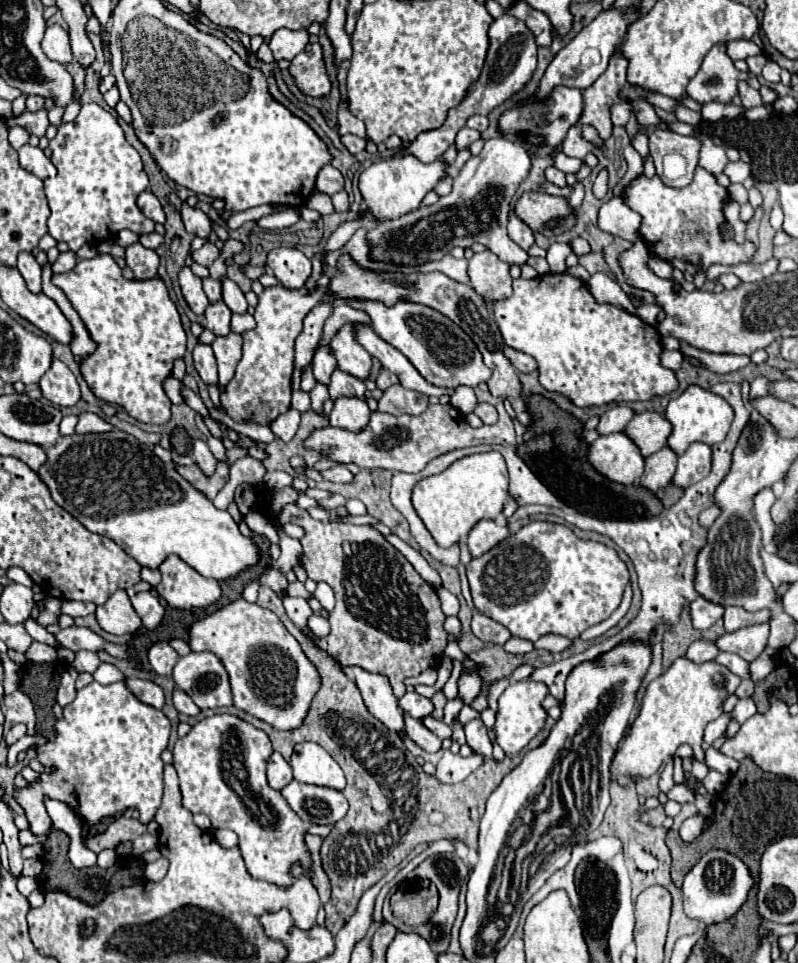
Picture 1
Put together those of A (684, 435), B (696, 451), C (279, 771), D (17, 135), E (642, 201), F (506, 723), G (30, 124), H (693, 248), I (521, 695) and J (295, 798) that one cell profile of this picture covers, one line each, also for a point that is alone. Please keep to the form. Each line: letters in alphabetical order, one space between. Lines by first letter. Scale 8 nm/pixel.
A
B
C
D
E H
F I
G
J

